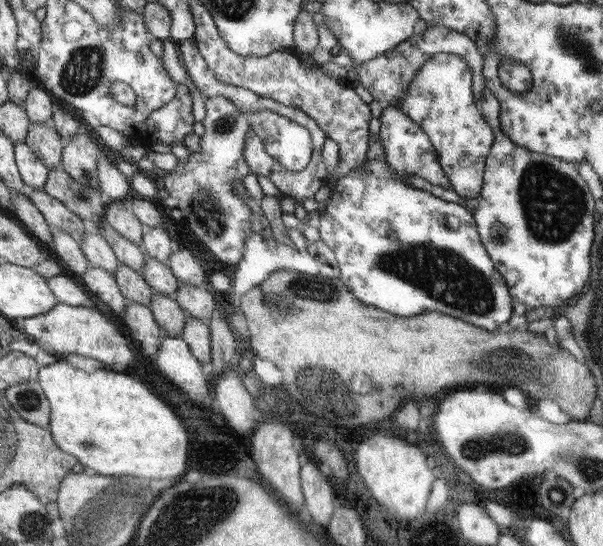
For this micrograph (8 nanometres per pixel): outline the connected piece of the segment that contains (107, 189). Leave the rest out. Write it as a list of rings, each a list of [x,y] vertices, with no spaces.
[[[101,156],[97,163],[100,190],[109,202],[122,201],[130,189],[128,179],[106,156]]]

